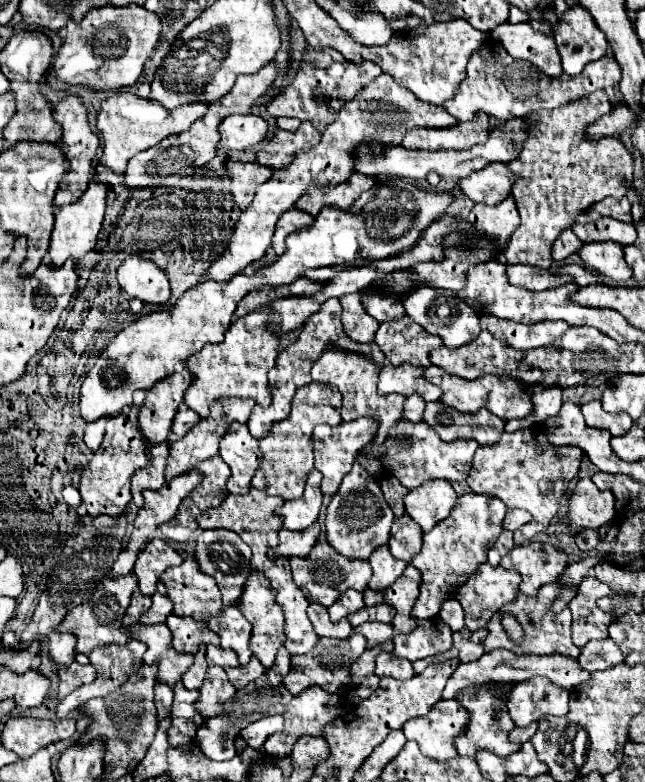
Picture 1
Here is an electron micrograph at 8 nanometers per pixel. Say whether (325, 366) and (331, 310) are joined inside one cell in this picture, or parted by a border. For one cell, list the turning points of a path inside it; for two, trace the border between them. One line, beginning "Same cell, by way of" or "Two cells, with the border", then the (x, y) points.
Two cells, with the border (312, 381), (312, 365), (321, 356), (322, 351), (328, 348), (328, 345), (343, 349), (348, 353), (352, 352), (369, 357), (380, 369)

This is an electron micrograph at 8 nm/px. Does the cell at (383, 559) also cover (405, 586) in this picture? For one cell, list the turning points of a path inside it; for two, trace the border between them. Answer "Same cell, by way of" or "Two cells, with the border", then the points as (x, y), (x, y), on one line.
Two cells, with the border (368, 587), (377, 592), (385, 591), (385, 588), (391, 586), (397, 578), (401, 577), (408, 563)

